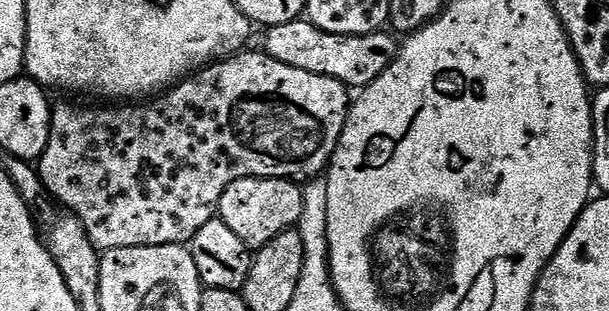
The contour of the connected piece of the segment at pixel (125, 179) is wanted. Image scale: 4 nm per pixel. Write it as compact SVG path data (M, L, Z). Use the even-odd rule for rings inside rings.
M241 52L231 58L226 58L218 62L205 66L203 70L179 81L175 86L171 87L167 92L161 93L153 106L140 106L144 104L124 104L121 110L87 110L84 106L75 106L72 102L56 102L52 107L52 123L50 124L50 140L46 144L46 152L42 152L42 156L38 159L38 169L40 171L40 179L44 181L44 189L57 203L61 202L63 209L67 213L72 214L75 218L82 220L82 228L86 228L86 232L90 236L90 240L95 244L96 249L103 252L105 250L113 250L114 248L134 248L135 246L174 246L177 244L191 243L194 232L198 232L198 228L202 228L202 224L206 224L211 218L217 217L220 209L220 201L226 192L226 188L230 188L230 184L234 184L243 178L287 178L289 180L307 180L309 178L319 178L327 171L331 160L332 153L336 151L338 140L344 131L344 125L348 119L348 111L350 109L349 87L343 86L338 80L334 80L330 76L318 76L310 72L302 72L302 68L290 68L290 64L282 64L282 60L274 60L269 54L257 52L257 54L248 54L249 52Z

